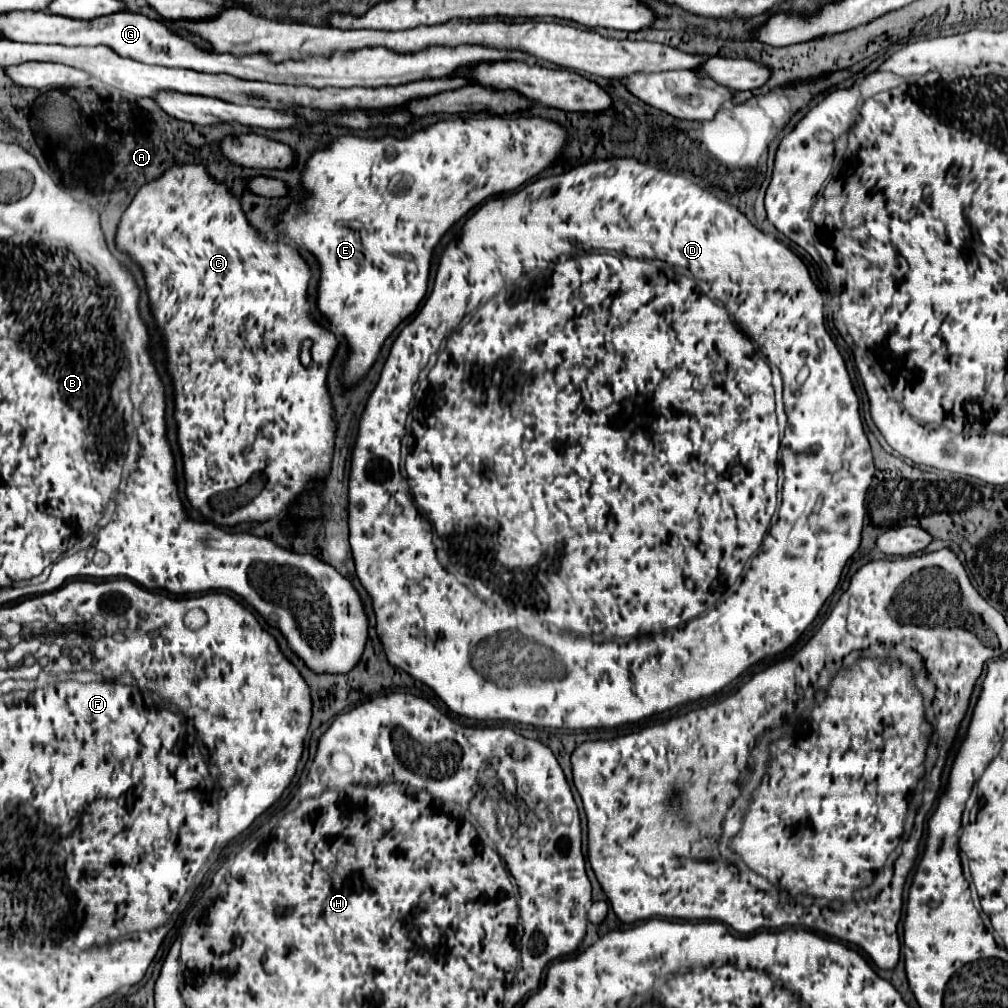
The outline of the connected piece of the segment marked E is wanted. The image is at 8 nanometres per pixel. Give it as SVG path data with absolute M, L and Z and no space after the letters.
M487 117L487 119L447 119L447 121L439 121L423 131L413 133L411 137L405 139L395 139L391 135L381 137L381 139L361 139L361 137L339 137L335 143L331 143L327 149L315 151L311 155L311 159L307 161L307 167L303 171L303 187L307 191L311 191L311 197L299 205L289 207L283 213L281 219L281 235L287 237L291 243L295 243L301 249L311 251L321 265L321 279L319 279L319 299L317 299L317 307L323 313L323 317L333 325L337 335L345 335L349 345L351 345L351 357L343 367L343 385L351 387L353 383L357 383L359 379L363 379L367 375L367 371L371 369L371 365L375 363L379 349L383 345L383 341L389 337L389 333L409 315L417 309L419 301L425 297L427 291L427 279L429 279L429 261L431 261L431 253L435 249L435 245L439 243L439 239L447 233L447 229L461 219L469 209L473 209L475 205L479 205L481 201L485 201L489 195L495 193L503 193L503 191L513 191L517 189L521 183L525 183L527 179L531 179L533 175L537 175L539 171L547 169L559 155L561 149L565 145L567 139L567 131L547 119L541 117Z

